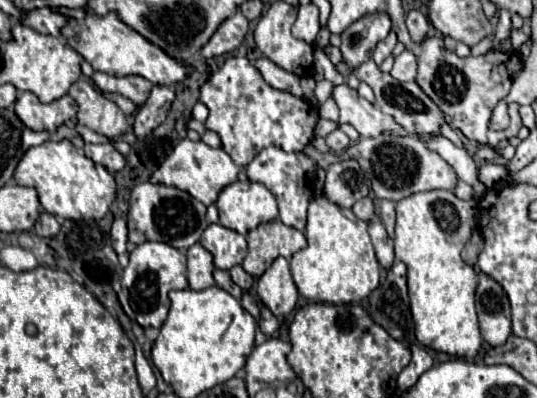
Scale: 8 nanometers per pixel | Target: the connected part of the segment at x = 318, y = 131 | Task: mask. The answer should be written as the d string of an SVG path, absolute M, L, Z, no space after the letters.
M321 118L319 122L317 122L317 126L315 126L315 136L329 136L333 130L337 130L339 128L339 122L333 122L333 120L325 120L325 118Z

